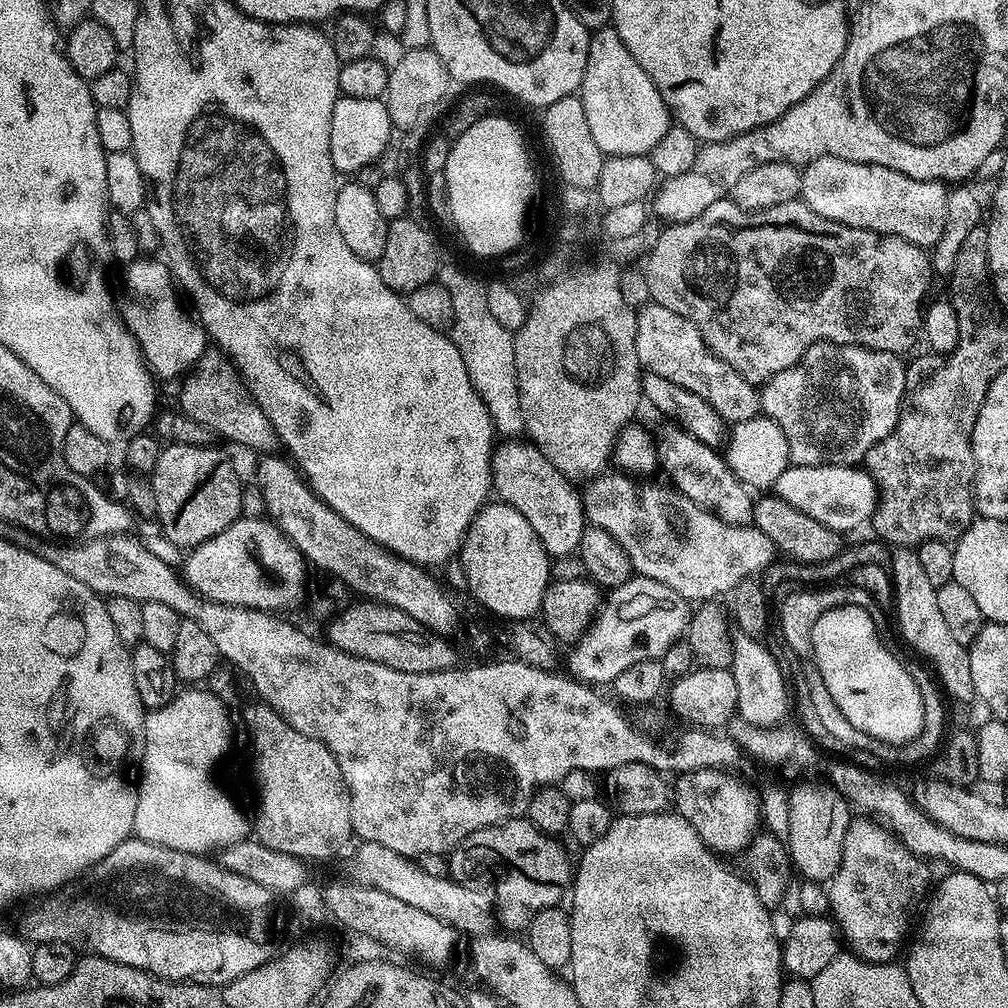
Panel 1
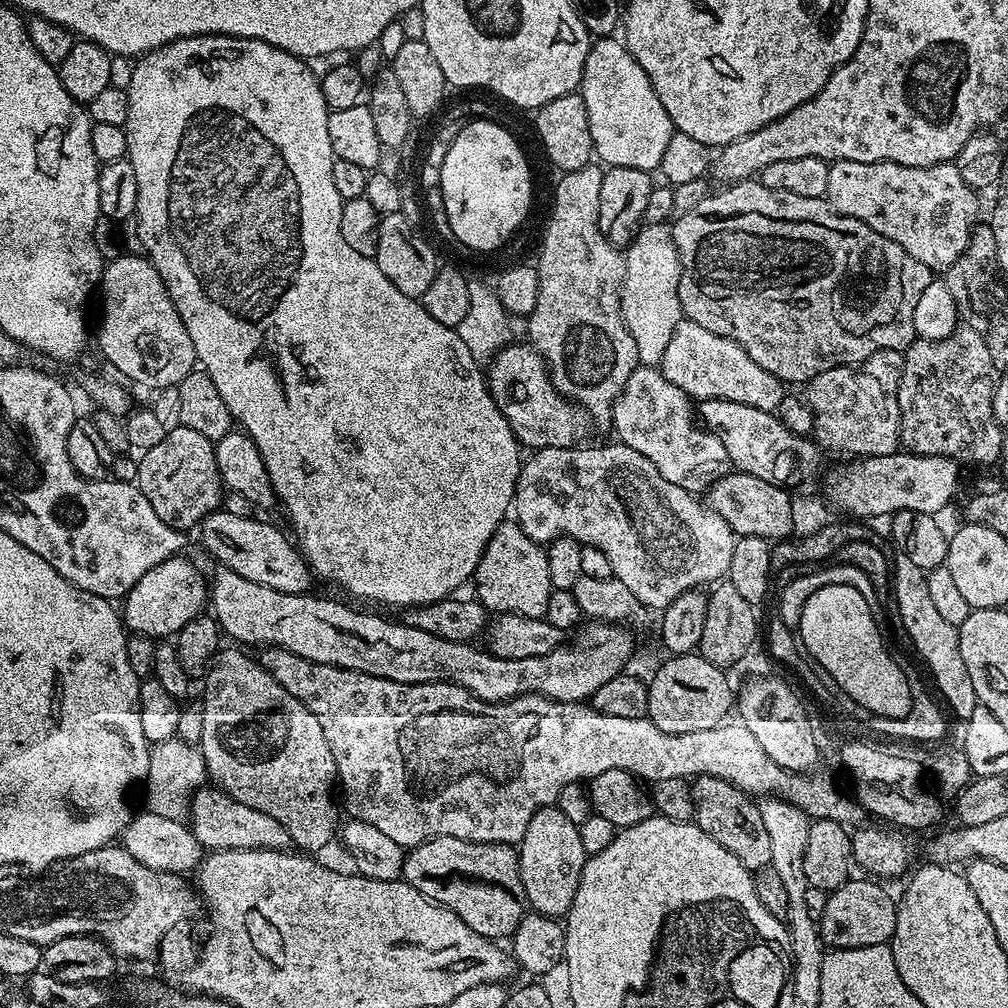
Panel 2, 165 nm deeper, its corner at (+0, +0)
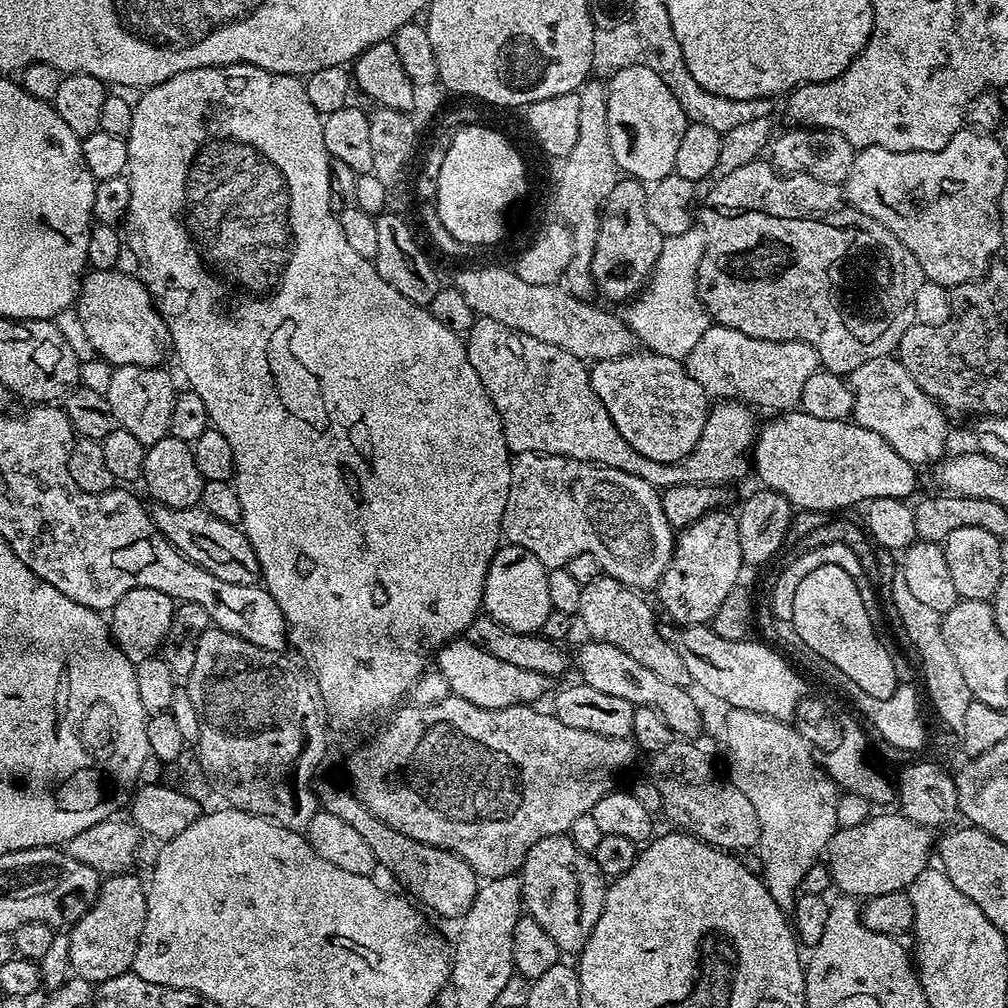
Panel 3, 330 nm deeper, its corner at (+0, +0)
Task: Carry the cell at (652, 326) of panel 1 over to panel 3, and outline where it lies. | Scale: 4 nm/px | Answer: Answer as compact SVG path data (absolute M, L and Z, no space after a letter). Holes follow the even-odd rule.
M713 323L694 345L694 350L690 350L686 367L709 398L720 402L743 402L757 409L792 410L799 405L802 388L810 374L821 367L821 362L820 355L806 342L770 342L750 338L738 330Z

